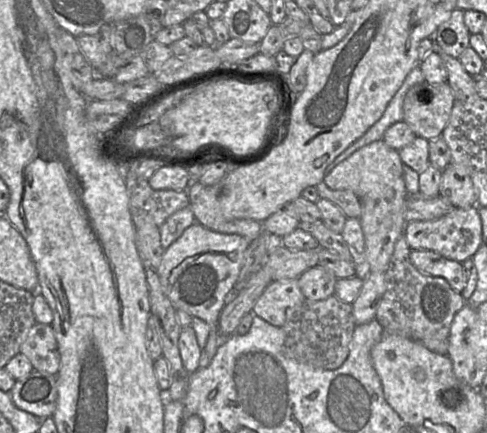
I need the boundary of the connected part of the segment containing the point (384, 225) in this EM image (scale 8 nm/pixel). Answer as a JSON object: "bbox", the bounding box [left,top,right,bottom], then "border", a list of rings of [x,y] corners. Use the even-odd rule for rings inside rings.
{"bbox":[323,140,408,273],"border":[[[383,140],[374,141],[350,155],[330,170],[323,183],[332,189],[350,190],[362,203],[360,222],[365,239],[361,262],[368,272],[385,273],[394,252],[395,244],[403,235],[405,200],[408,195],[403,177],[403,162],[398,153]]]}

